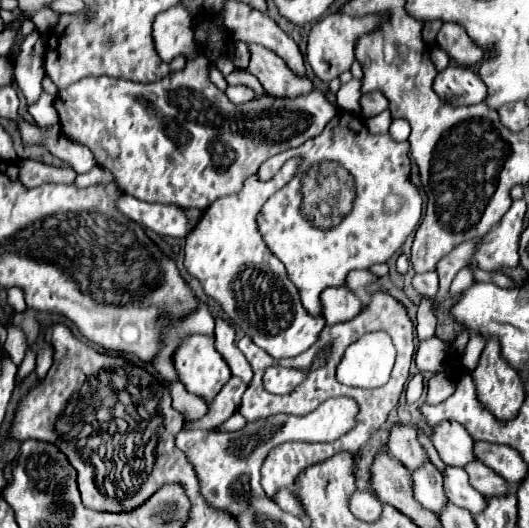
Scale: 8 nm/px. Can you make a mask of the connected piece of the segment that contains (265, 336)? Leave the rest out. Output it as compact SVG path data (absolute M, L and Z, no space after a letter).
M289 160L277 176L263 182L257 174L245 180L241 192L215 200L201 216L195 230L185 238L185 268L203 284L207 296L217 300L225 314L251 340L273 358L297 356L315 344L325 320L311 316L299 300L299 290L289 280L283 264L263 242L257 216L261 206L293 176L299 160Z

